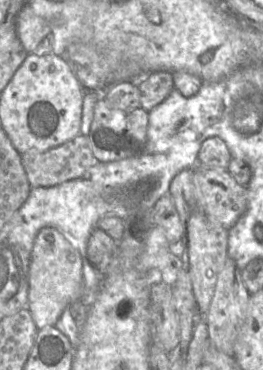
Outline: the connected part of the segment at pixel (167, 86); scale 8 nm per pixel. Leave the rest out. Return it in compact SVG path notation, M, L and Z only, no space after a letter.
M171 71L149 73L136 83L140 93L140 107L148 112L163 102L174 89Z

